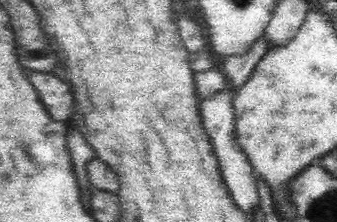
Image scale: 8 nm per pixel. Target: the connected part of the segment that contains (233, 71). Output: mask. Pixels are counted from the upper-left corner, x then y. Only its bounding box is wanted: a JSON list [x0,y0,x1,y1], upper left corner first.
[220,33,270,92]

